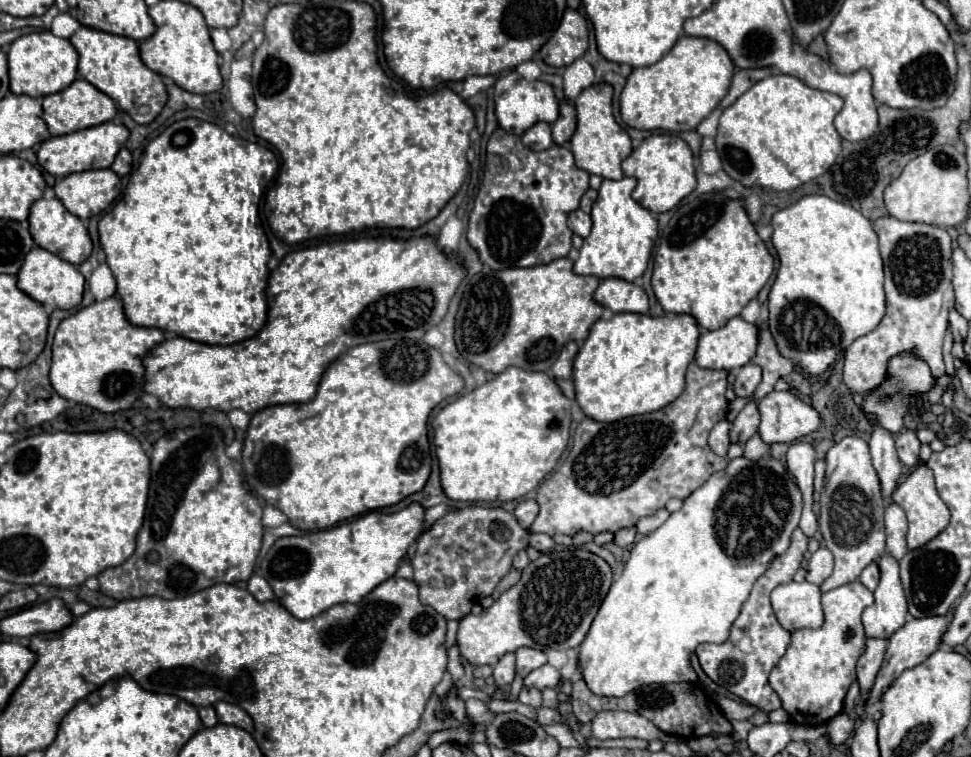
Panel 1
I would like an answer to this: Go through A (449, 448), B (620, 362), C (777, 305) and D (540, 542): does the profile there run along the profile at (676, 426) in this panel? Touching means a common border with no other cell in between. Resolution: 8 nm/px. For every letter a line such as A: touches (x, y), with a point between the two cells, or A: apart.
A: touches (558, 463)
B: touches (647, 412)
C: apart
D: touches (542, 532)

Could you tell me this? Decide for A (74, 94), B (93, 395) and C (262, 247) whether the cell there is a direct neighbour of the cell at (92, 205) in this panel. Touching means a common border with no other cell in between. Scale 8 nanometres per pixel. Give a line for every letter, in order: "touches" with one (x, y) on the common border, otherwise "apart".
A: apart
B: apart
C: touches (115, 200)

